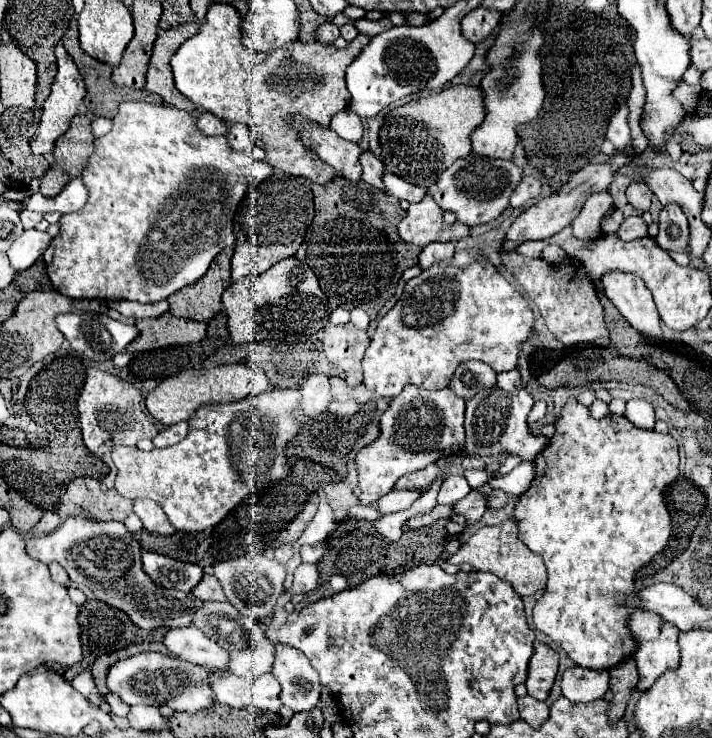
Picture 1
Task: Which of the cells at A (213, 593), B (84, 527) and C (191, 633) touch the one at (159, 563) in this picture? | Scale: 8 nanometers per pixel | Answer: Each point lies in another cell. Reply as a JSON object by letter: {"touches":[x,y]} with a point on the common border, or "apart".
{"A":{"touches":[199,583]},"B":{"touches":[155,582]},"C":"apart"}

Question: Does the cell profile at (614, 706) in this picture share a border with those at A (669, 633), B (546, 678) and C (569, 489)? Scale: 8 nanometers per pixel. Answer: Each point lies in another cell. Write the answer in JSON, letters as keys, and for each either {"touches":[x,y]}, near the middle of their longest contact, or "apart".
{"A":{"touches":[637,671]},"B":"apart","C":{"touches":[619,662]}}

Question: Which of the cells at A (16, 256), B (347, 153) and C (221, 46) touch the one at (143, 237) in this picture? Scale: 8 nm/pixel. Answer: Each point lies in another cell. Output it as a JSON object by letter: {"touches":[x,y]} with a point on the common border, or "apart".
{"A":{"touches":[46,248]},"B":"apart","C":{"touches":[268,164]}}

